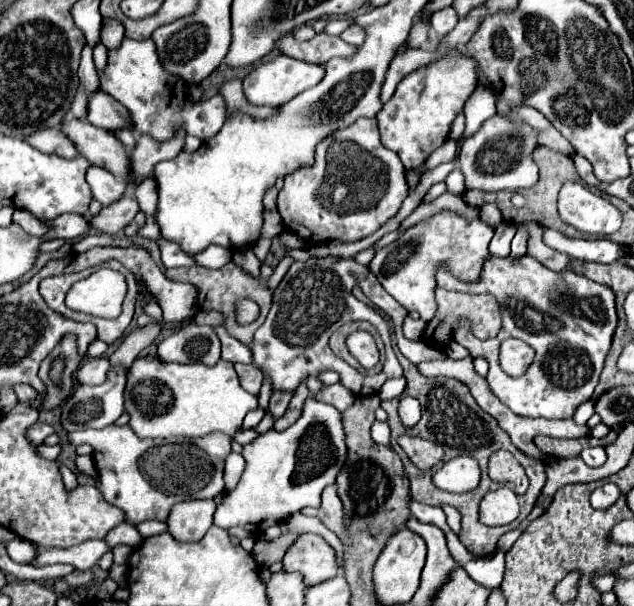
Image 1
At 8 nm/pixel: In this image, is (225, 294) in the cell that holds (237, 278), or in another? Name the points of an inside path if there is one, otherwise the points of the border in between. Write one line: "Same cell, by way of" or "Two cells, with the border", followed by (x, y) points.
Same cell, by way of (233, 287)

